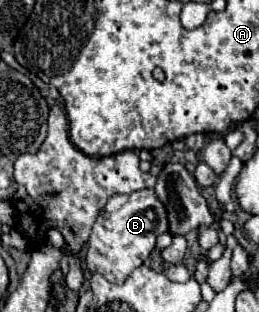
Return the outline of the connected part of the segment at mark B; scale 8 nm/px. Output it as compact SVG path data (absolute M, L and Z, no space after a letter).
M141 189L131 195L113 195L99 221L95 221L91 237L87 241L85 267L91 273L101 273L107 281L121 285L133 269L143 265L155 247L155 239L169 227L163 203L153 189Z

